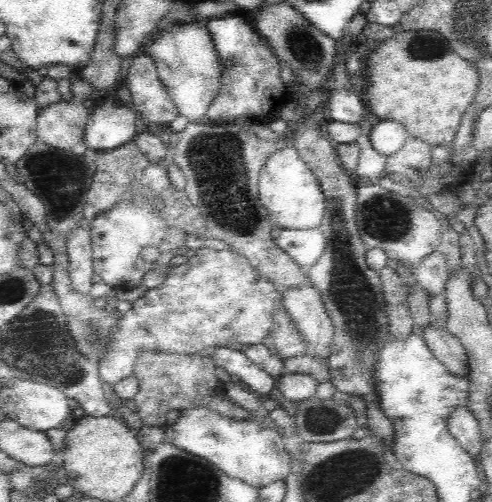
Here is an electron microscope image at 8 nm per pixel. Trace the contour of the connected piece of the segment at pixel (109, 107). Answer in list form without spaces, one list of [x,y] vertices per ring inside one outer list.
[[[103,102],[89,116],[82,144],[84,148],[98,152],[117,148],[135,138],[135,122],[140,120],[133,109],[123,108],[123,105],[115,106],[113,102]]]

